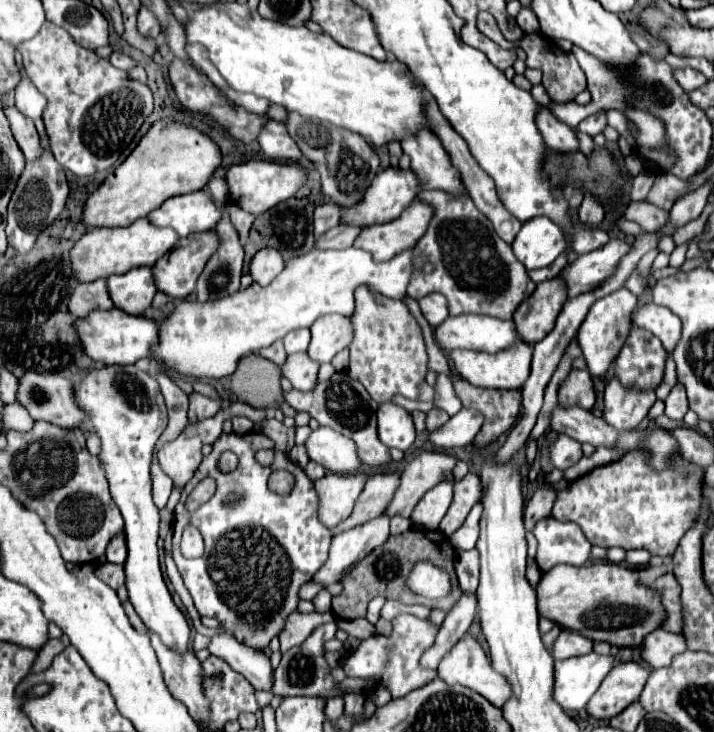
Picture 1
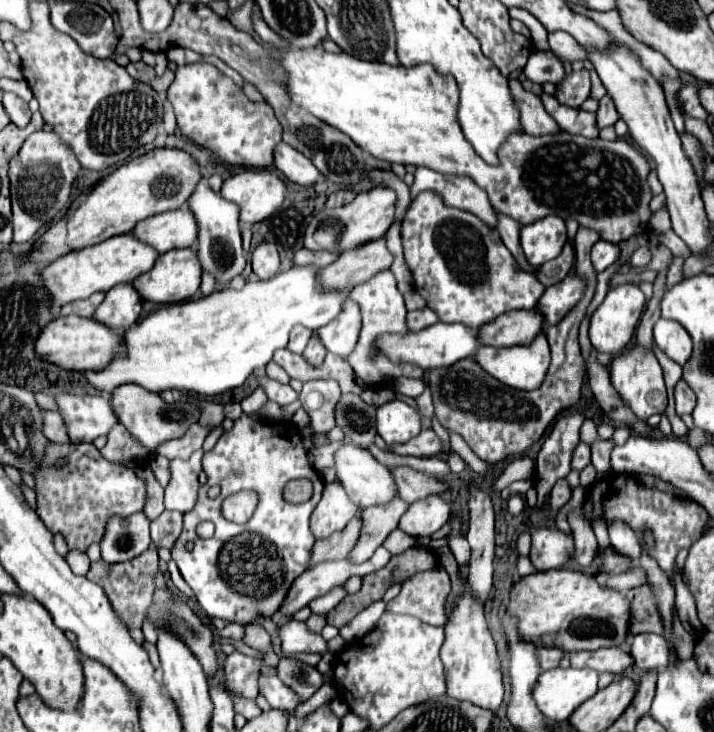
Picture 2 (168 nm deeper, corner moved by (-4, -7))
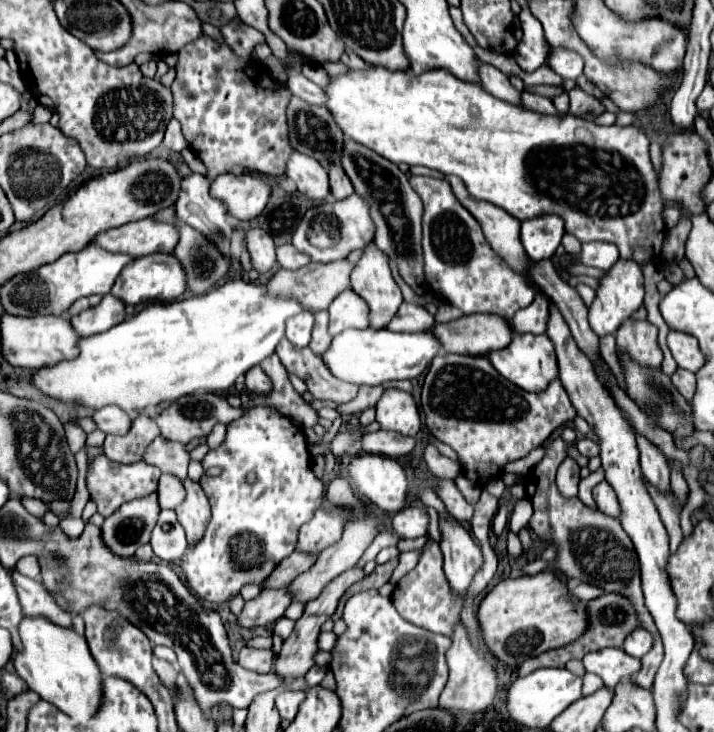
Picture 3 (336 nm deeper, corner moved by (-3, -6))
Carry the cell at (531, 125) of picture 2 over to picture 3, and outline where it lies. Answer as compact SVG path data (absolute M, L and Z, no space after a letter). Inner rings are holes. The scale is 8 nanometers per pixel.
M477 58L477 66L479 66L479 80L481 80L481 86L495 98L501 98L501 100L507 100L507 102L513 102L517 106L521 106L521 92L515 90L511 84L509 84L509 78L497 70L495 66L487 64L487 62L481 62Z

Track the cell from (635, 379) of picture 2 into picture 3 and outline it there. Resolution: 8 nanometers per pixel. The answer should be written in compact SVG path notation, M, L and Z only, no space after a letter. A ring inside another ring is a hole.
M625 320L617 330L617 348L641 366L659 366L663 358L657 344L657 326L649 320Z

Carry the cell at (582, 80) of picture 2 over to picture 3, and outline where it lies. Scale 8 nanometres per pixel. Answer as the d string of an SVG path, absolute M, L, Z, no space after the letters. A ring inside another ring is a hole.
M575 86L573 90L569 90L569 98L571 98L571 108L569 112L573 116L583 116L583 114L593 114L593 116L599 116L605 112L603 104L591 96L591 94L585 94L579 86Z

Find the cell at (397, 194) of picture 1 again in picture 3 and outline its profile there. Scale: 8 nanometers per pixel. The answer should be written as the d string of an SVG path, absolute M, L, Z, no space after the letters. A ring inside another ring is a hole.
M353 194L353 196L345 198L345 200L327 202L327 204L319 206L319 208L311 208L311 210L305 214L303 222L297 226L295 234L293 234L293 246L295 246L297 250L301 250L303 254L307 254L307 256L311 258L311 262L335 262L335 260L347 258L347 254L353 252L353 250L365 248L365 246L373 240L373 236L375 236L375 224L373 224L371 218L369 218L367 202L363 202L357 194ZM319 214L333 214L333 216L337 216L337 220L339 220L339 234L341 234L341 238L339 238L339 242L335 242L331 248L317 248L317 246L313 246L313 244L307 240L309 224L311 224L311 220L313 220L315 216L319 216Z

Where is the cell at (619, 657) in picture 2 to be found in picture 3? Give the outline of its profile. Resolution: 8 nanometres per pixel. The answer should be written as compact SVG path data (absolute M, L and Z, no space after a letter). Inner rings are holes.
M603 648L597 652L589 652L583 658L583 664L587 672L601 676L607 688L615 688L617 682L621 682L623 678L633 678L641 668L639 658L633 658L619 648Z

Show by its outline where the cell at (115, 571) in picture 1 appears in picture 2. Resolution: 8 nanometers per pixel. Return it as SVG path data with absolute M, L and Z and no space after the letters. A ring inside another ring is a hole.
M150 547L148 551L144 551L144 555L138 555L136 559L130 559L130 561L124 561L124 563L104 563L104 561L92 563L92 567L86 575L90 581L98 583L108 593L116 611L120 611L120 617L128 623L130 635L138 643L144 641L140 627L142 627L142 621L148 617L148 607L152 605L152 593L154 593L152 579L148 579L148 575L144 575L144 571L148 571L148 563L152 563L152 567L158 567L156 547Z

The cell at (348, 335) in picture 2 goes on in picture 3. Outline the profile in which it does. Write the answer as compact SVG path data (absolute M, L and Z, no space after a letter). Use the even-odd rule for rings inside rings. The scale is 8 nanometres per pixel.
M351 288L343 290L329 306L329 334L335 336L345 328L369 328L369 306Z

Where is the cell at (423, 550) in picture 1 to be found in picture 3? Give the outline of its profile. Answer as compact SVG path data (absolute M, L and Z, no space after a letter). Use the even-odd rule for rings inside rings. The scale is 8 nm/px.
M391 560L391 562L385 562L385 564L381 564L381 566L377 566L369 576L365 576L363 580L359 580L359 582L355 582L345 594L343 594L343 598L341 598L341 602L339 602L339 608L337 608L337 612L333 614L333 620L337 620L339 616L341 616L341 612L343 612L343 604L347 602L347 598L349 596L353 596L355 592L359 592L359 590L369 590L369 588L381 588L385 582L389 582L389 578L391 578L391 572L395 570L395 566L397 566L397 560Z

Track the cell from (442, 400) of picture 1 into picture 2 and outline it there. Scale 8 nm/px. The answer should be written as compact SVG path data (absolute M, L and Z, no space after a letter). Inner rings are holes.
M426 387L424 393L416 399L416 403L418 403L420 413L422 413L424 417L432 417L432 413L434 413L434 403L432 403L432 393L430 393L428 387Z

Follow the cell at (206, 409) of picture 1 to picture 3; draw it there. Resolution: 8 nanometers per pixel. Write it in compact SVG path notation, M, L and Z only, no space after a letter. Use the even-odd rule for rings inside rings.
M159 436L145 448L143 460L147 464L157 466L161 472L177 476L179 480L187 478L189 454L185 452L185 446L179 442L171 442L171 440L165 440Z

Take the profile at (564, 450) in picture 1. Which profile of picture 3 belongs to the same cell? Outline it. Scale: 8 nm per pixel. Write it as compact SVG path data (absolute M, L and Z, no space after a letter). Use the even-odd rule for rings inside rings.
M579 438L575 446L577 446L577 450L579 450L583 456L587 456L587 458L593 458L593 456L599 454L599 446L597 446L593 440L589 440L589 438Z

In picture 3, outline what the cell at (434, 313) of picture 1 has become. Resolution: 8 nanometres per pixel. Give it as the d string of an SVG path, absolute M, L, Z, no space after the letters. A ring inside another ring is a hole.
M403 302L395 318L385 328L391 332L423 332L423 330L429 330L433 324L435 320L425 308Z

